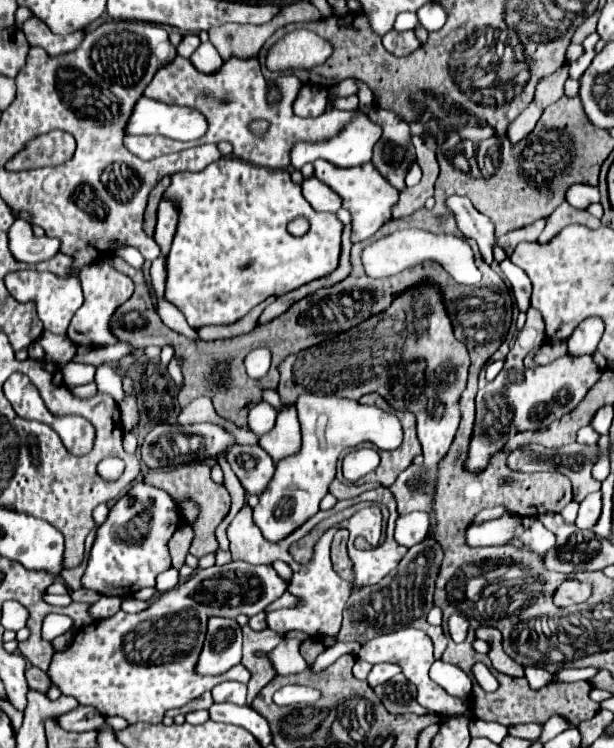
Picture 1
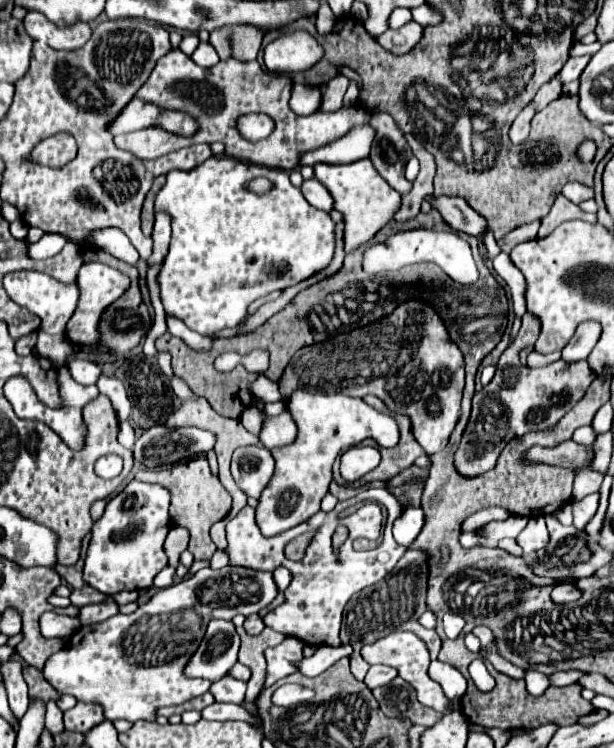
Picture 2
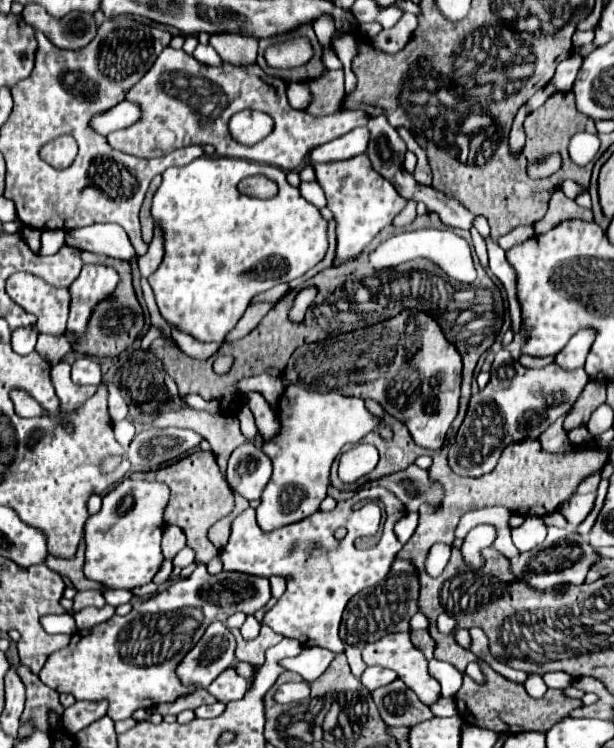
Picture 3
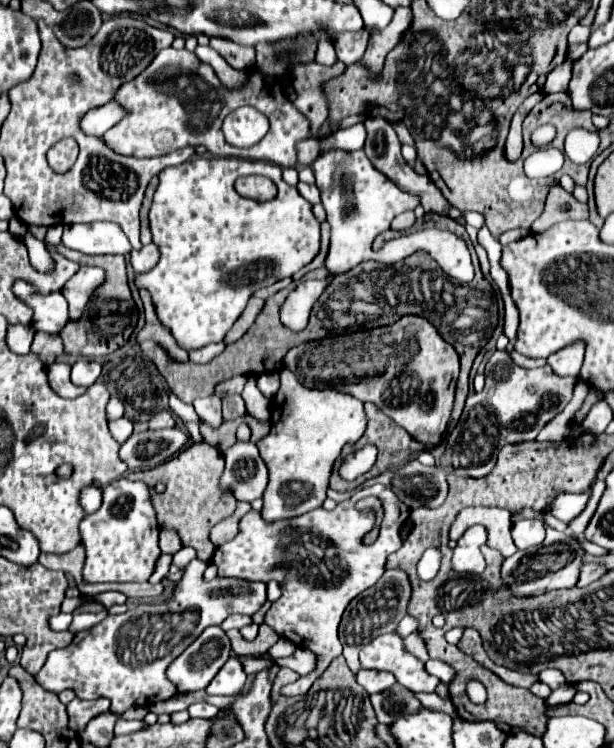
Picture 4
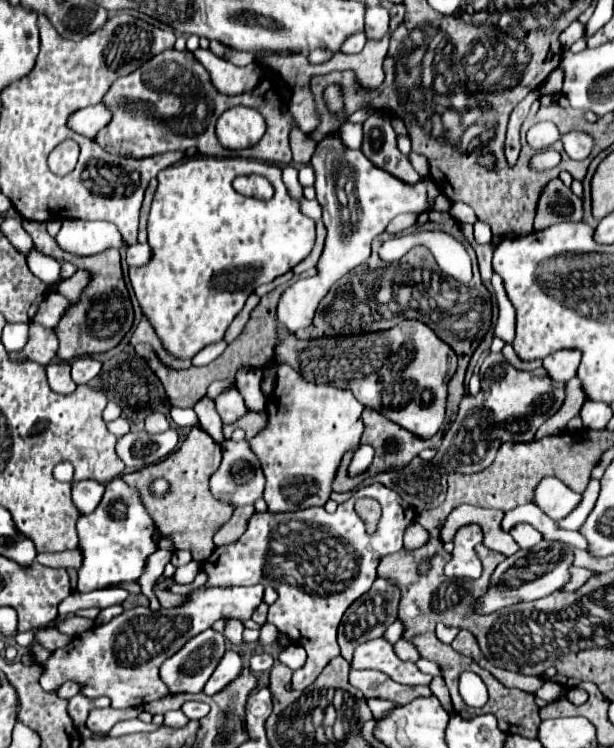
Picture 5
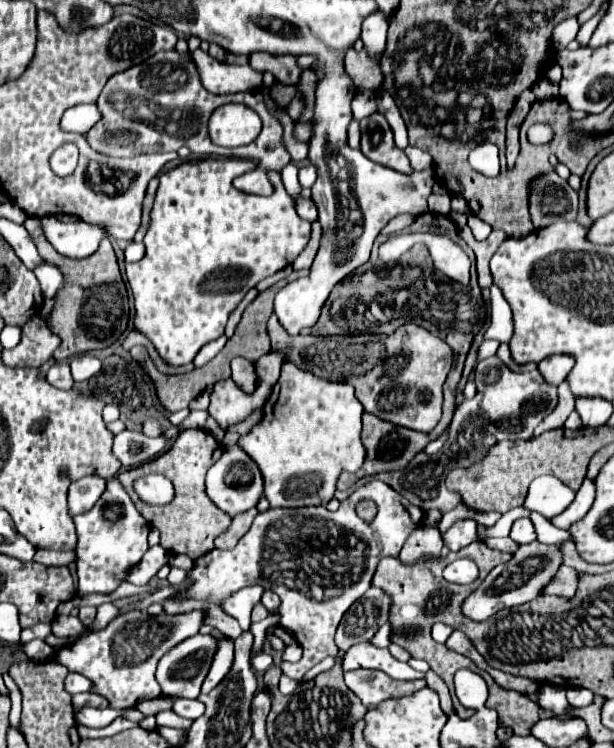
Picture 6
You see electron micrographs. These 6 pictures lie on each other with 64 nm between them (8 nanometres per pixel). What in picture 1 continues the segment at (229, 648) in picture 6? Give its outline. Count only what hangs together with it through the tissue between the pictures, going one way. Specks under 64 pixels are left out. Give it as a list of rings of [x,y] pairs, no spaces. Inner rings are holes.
[[[224,682],[212,688],[214,702],[234,702],[234,704],[246,704],[246,684],[240,682]]]

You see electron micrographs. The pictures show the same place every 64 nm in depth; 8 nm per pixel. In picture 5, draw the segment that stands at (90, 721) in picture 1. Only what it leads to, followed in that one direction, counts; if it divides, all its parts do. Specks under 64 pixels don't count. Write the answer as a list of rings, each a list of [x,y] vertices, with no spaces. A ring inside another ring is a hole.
[[[78,694],[78,696],[70,698],[68,712],[70,712],[74,724],[80,728],[86,722],[88,710],[92,710],[92,708],[106,708],[106,706],[110,706],[110,700],[106,700],[106,698],[86,698],[84,694]]]

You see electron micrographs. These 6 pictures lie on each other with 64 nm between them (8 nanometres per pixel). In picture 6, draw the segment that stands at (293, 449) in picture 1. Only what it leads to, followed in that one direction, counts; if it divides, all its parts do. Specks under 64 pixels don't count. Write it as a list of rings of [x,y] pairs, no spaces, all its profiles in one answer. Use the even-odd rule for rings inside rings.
[[[232,358],[230,368],[232,368],[232,380],[238,382],[238,386],[242,386],[244,390],[254,390],[254,368],[248,360]]]

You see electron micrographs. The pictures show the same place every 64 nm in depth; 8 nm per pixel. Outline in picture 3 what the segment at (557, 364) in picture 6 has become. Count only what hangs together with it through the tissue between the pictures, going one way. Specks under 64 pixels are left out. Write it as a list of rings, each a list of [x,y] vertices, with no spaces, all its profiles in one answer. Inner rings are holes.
[[[582,330],[554,356],[554,364],[558,364],[562,370],[572,372],[584,366],[586,354],[590,350],[590,344],[594,342],[594,334],[590,330]]]

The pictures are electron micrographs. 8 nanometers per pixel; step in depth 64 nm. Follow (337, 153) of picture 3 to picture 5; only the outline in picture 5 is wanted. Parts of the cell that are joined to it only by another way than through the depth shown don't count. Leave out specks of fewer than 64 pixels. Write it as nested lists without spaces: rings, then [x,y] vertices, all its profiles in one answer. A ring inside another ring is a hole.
[[[346,122],[342,126],[342,140],[348,148],[360,148],[362,144],[362,126],[354,122]]]

